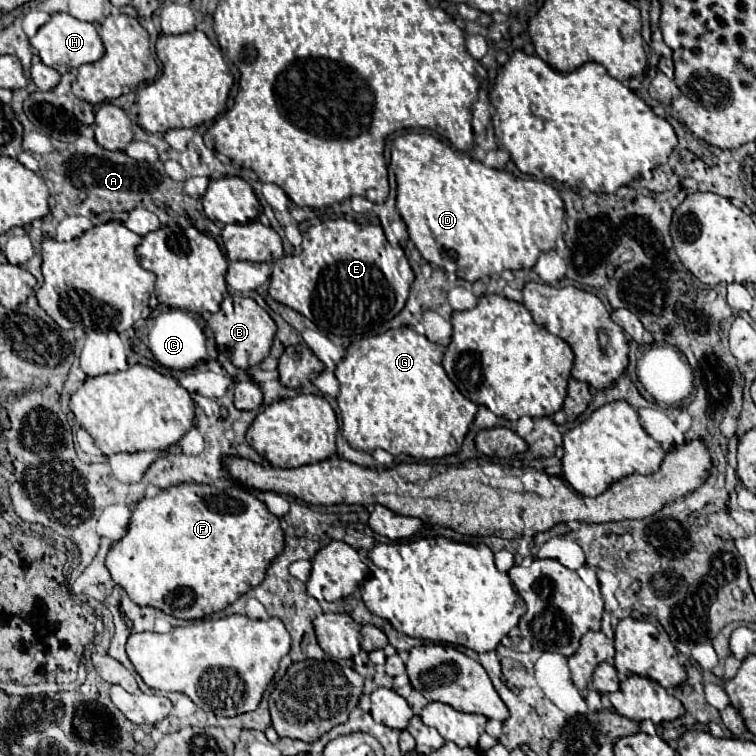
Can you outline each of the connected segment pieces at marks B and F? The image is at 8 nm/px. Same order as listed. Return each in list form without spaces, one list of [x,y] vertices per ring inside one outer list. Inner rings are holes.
[[[240,294],[226,296],[226,300],[220,304],[220,310],[210,316],[208,326],[214,332],[218,350],[226,354],[236,368],[242,368],[242,370],[260,364],[268,356],[272,338],[276,332],[276,324],[270,318],[270,314],[264,308],[260,308],[252,298],[240,296]]]
[[[184,482],[168,486],[154,498],[142,498],[136,504],[126,536],[120,538],[106,556],[106,568],[114,582],[122,586],[138,606],[152,606],[182,620],[200,620],[226,608],[258,586],[282,548],[284,532],[280,528],[280,520],[270,514],[264,502],[260,502],[252,492]]]

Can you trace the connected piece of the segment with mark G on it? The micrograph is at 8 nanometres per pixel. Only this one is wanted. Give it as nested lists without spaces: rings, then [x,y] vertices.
[[[404,326],[384,334],[354,342],[340,362],[336,378],[340,382],[338,408],[342,414],[342,436],[348,444],[362,452],[382,448],[392,456],[408,454],[416,460],[434,460],[460,452],[464,436],[478,412],[478,406],[464,398],[442,368],[442,346],[430,342],[426,336]]]

